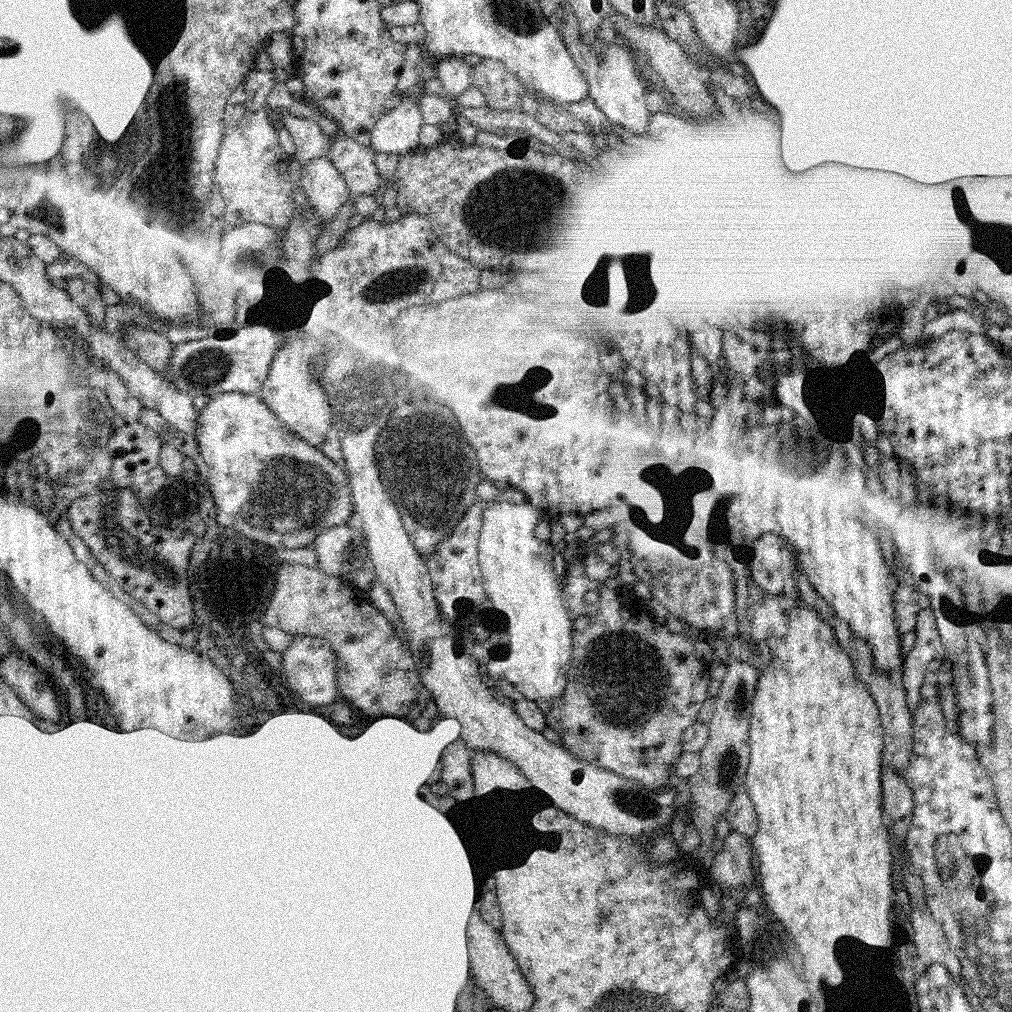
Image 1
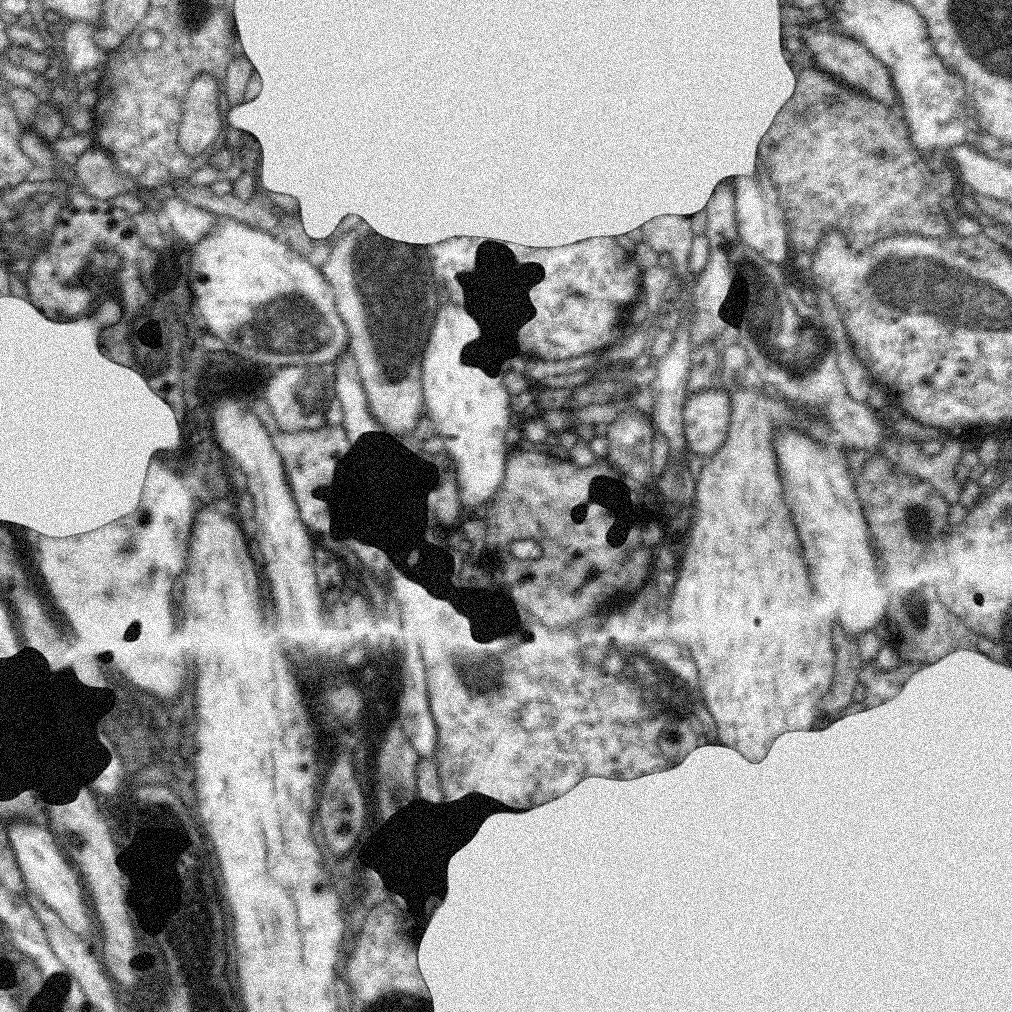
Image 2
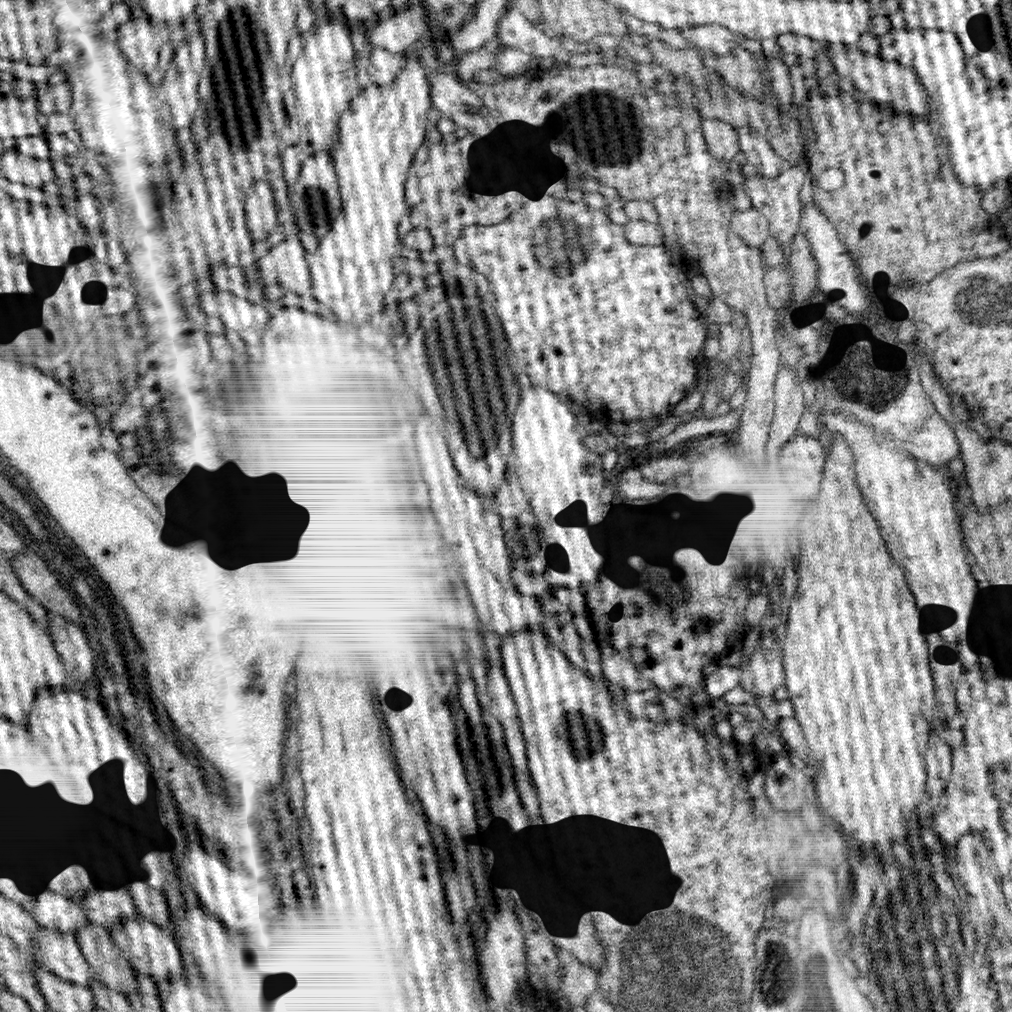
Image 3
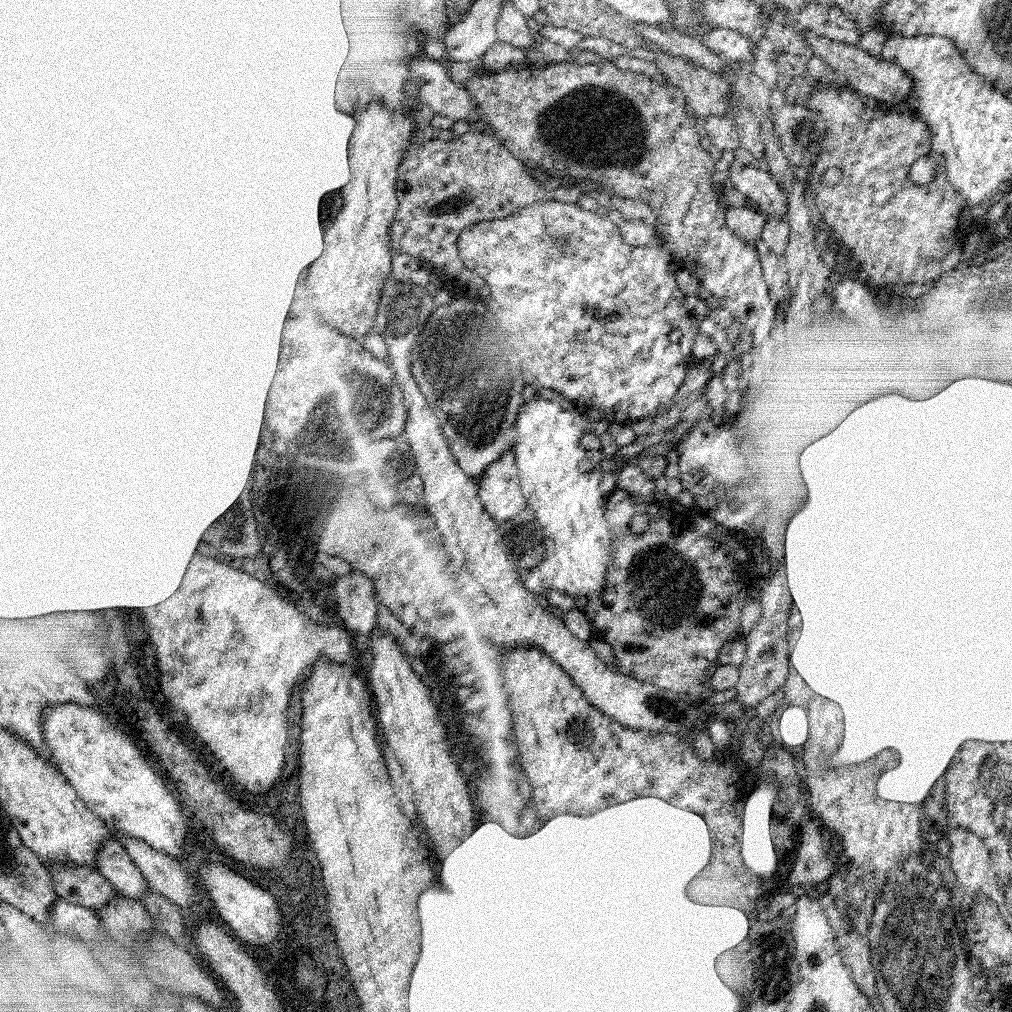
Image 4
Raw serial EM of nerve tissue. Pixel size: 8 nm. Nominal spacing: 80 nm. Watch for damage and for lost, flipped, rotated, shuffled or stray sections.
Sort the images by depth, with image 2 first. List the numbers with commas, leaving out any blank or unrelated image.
2, 3, 4, 1

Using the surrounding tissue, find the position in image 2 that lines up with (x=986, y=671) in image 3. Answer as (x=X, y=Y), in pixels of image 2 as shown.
(x=887, y=648)

